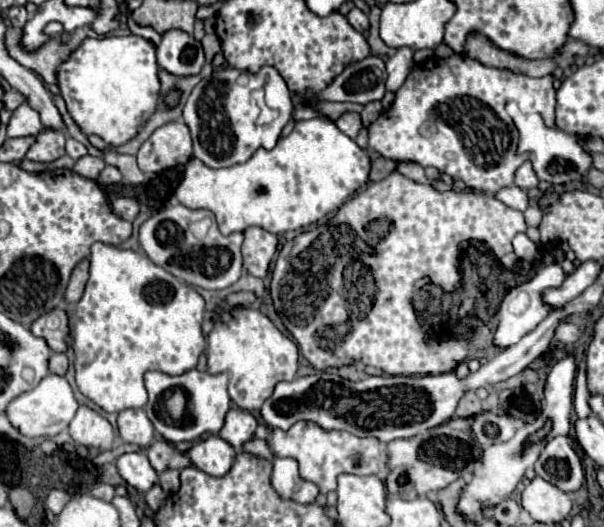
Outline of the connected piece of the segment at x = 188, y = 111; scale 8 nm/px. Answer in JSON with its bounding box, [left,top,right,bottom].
[183,67,293,169]

